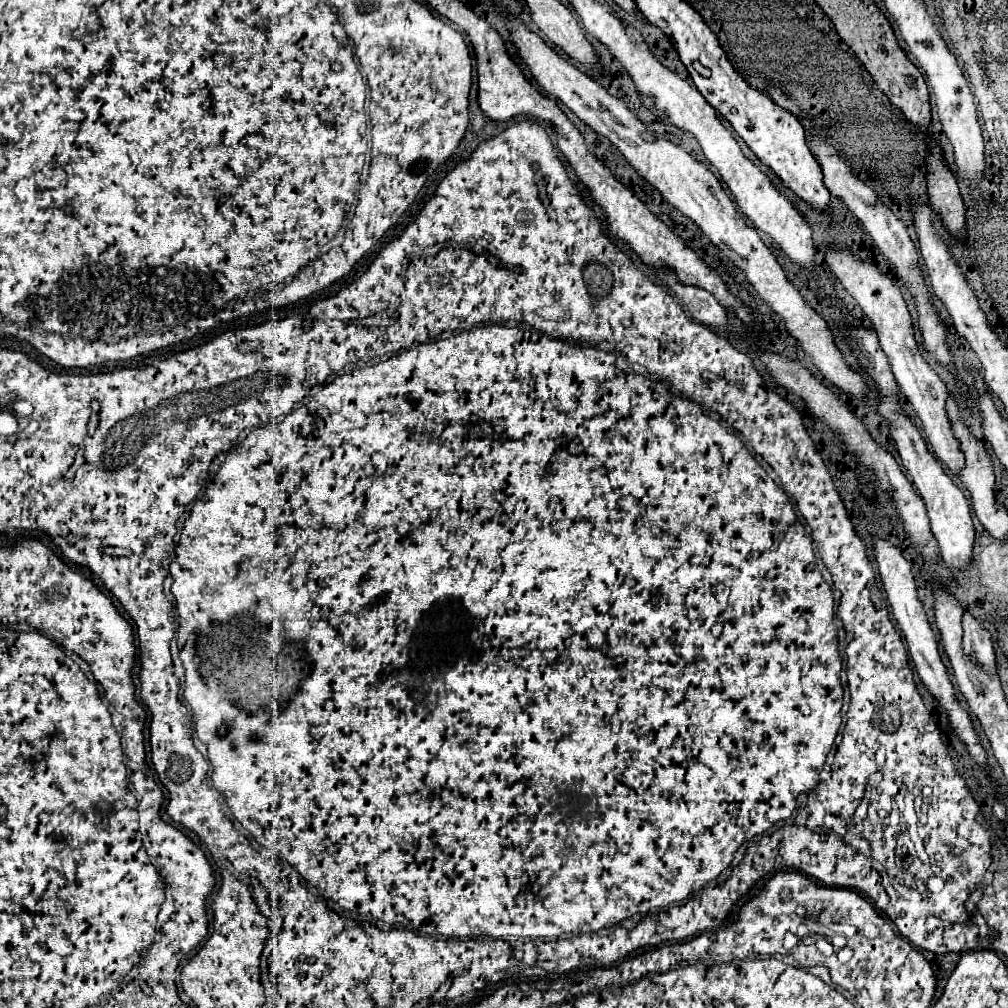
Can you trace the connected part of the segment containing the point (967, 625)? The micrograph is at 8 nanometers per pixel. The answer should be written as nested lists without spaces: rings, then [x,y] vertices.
[[[969,611],[963,613],[963,631],[965,631],[963,649],[969,655],[973,655],[987,671],[995,671],[995,653],[991,635]]]

